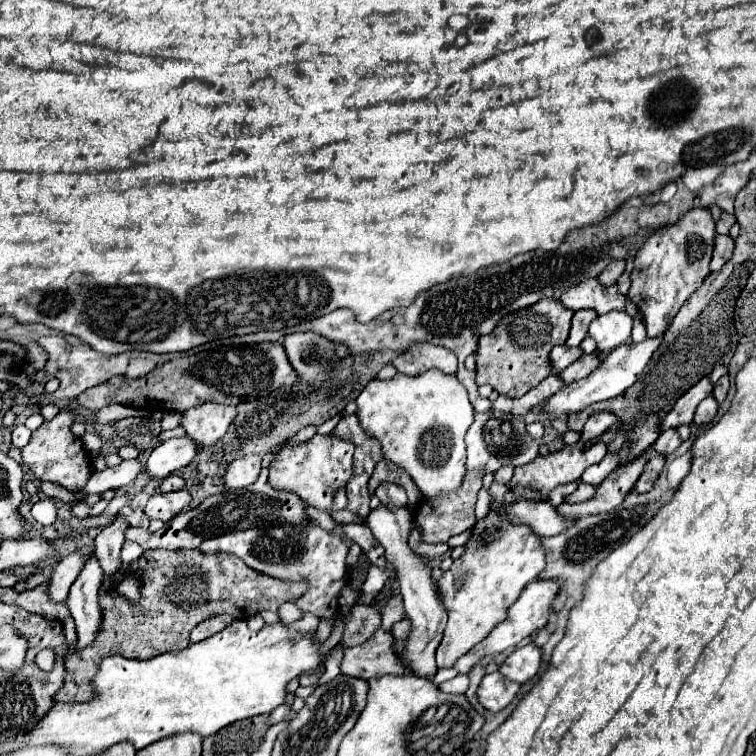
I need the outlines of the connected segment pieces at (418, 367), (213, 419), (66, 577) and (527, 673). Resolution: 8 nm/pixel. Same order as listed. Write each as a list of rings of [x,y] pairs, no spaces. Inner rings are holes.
[[[415,342],[403,354],[395,356],[391,364],[397,368],[397,372],[409,376],[421,374],[429,368],[439,368],[445,374],[457,372],[457,356],[443,346],[431,346],[427,342]]]
[[[207,402],[207,404],[201,404],[201,406],[187,410],[183,414],[181,426],[185,428],[187,436],[199,448],[209,448],[225,436],[235,414],[237,414],[235,406]]]
[[[77,551],[69,554],[69,556],[65,556],[61,562],[57,562],[53,566],[51,580],[49,580],[49,596],[51,596],[53,602],[61,604],[61,602],[67,600],[69,588],[75,582],[75,578],[77,578],[79,572],[83,569],[86,561],[87,555]]]
[[[527,644],[515,650],[513,654],[509,654],[501,664],[499,672],[507,680],[525,684],[529,678],[533,678],[539,672],[539,664],[541,664],[541,650],[535,644]]]

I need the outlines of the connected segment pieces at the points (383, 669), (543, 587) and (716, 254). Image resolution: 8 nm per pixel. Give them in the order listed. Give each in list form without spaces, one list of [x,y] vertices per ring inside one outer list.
[[[377,628],[363,644],[345,648],[341,674],[369,680],[385,674],[411,674],[411,672],[393,652],[391,634],[383,632],[383,628]]]
[[[541,580],[531,582],[531,584],[523,590],[523,594],[509,606],[507,618],[505,618],[501,624],[497,624],[497,626],[491,630],[491,634],[489,634],[483,642],[479,642],[479,644],[473,646],[465,656],[461,656],[461,658],[455,662],[455,666],[451,666],[451,668],[447,669],[438,669],[437,674],[432,677],[433,684],[439,686],[441,682],[451,680],[451,678],[455,678],[455,676],[459,676],[459,674],[469,674],[469,670],[471,670],[481,658],[499,654],[499,652],[503,652],[503,650],[507,650],[507,648],[513,648],[513,646],[517,646],[523,638],[527,638],[527,636],[531,636],[533,632],[541,630],[541,628],[549,622],[549,610],[551,610],[551,606],[553,606],[553,600],[555,600],[557,592],[559,592],[559,582],[541,582]]]
[[[715,234],[715,248],[713,248],[713,260],[711,260],[709,270],[711,272],[721,270],[731,260],[731,256],[733,256],[733,240],[731,240],[731,236]]]

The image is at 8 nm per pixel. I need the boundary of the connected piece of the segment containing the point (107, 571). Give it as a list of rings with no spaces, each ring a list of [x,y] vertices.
[[[119,516],[113,524],[103,528],[99,536],[95,538],[95,556],[99,558],[99,564],[103,568],[105,578],[113,576],[113,572],[121,566],[121,546],[123,546],[123,530],[127,528],[127,522]]]

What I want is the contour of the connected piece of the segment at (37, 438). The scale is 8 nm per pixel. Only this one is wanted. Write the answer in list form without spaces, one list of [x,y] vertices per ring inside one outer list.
[[[63,408],[53,420],[43,422],[43,426],[33,432],[29,444],[21,452],[23,452],[23,462],[41,482],[49,480],[69,490],[79,490],[79,486],[83,486],[83,482],[87,482],[87,478],[93,474],[93,470],[91,470],[91,460],[83,448],[83,442],[71,434],[73,420],[75,420],[73,412],[69,408]]]

